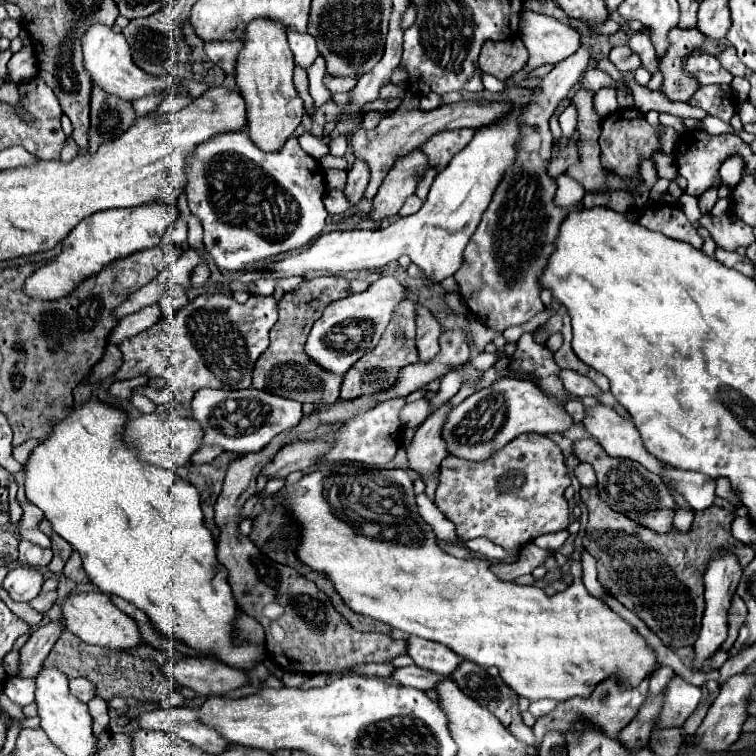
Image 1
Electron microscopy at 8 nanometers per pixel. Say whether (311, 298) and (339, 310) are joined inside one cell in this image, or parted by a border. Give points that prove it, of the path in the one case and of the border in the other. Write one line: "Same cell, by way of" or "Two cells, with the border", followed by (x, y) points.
Two cells, with the border (308, 356), (305, 352), (305, 346), (314, 323), (322, 316), (324, 309), (330, 303), (339, 301), (350, 294)

